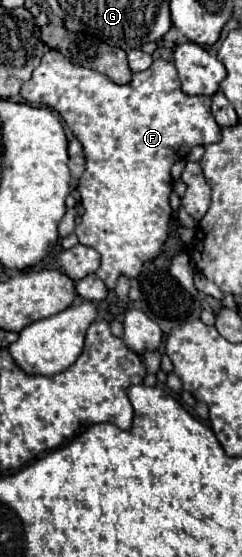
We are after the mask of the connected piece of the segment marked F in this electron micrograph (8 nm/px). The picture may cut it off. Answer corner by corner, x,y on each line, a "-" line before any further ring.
50,50
42,56
40,66
34,68
32,78
22,86
20,94
28,104
44,104
56,110
82,142
86,170
78,180
78,192
84,214
74,232
80,244
92,246
100,252
102,262
96,276
102,278
108,290
114,290
120,276
136,280
142,272
142,264
156,258
168,238
168,226
172,220
168,200
172,192
170,166
178,160
178,154
180,158
186,158
192,146
206,146
220,140
220,126
210,114
210,98
184,94
174,64
162,58
154,60
148,70
136,72
128,84
118,86
98,70
72,64
58,50

